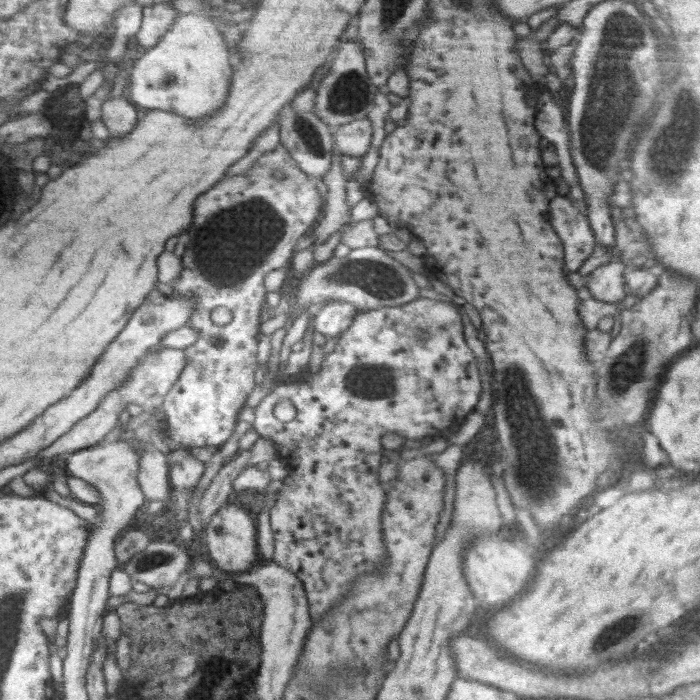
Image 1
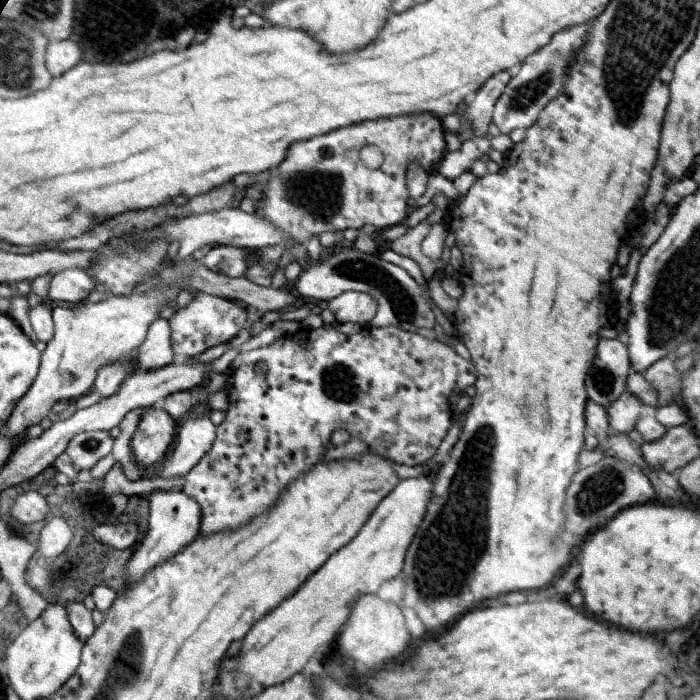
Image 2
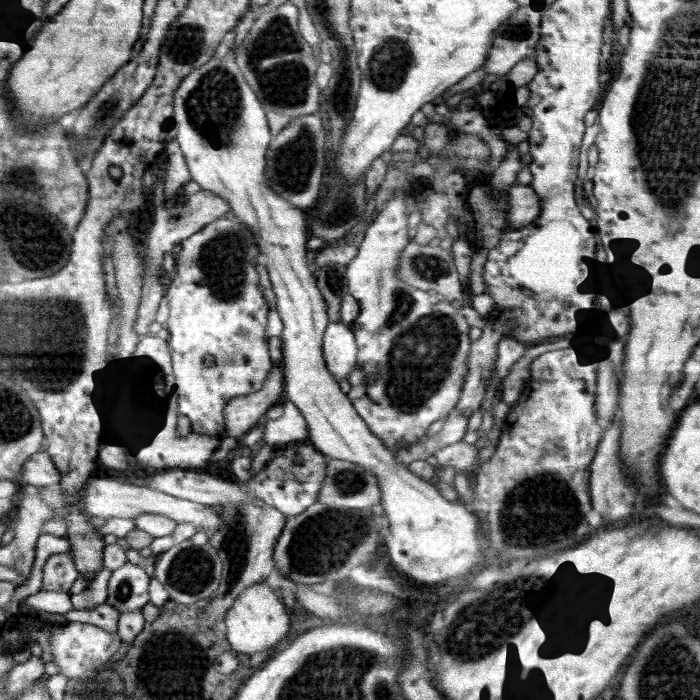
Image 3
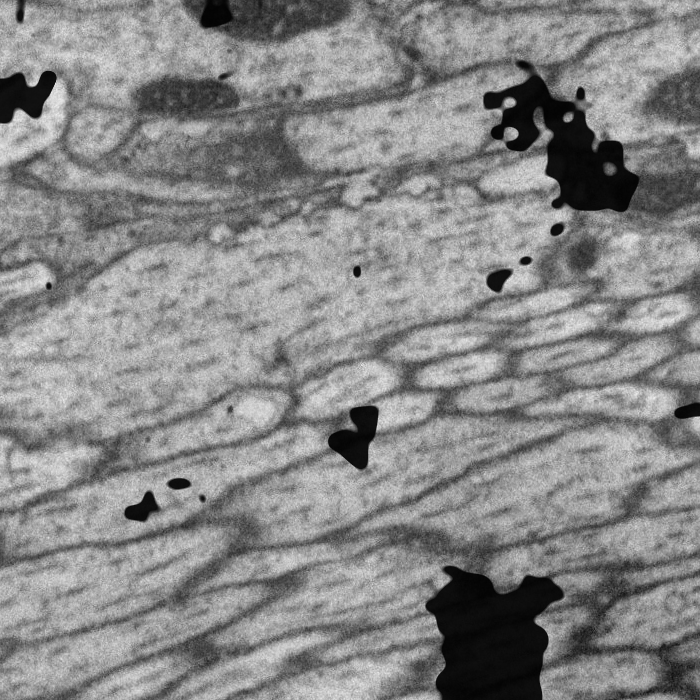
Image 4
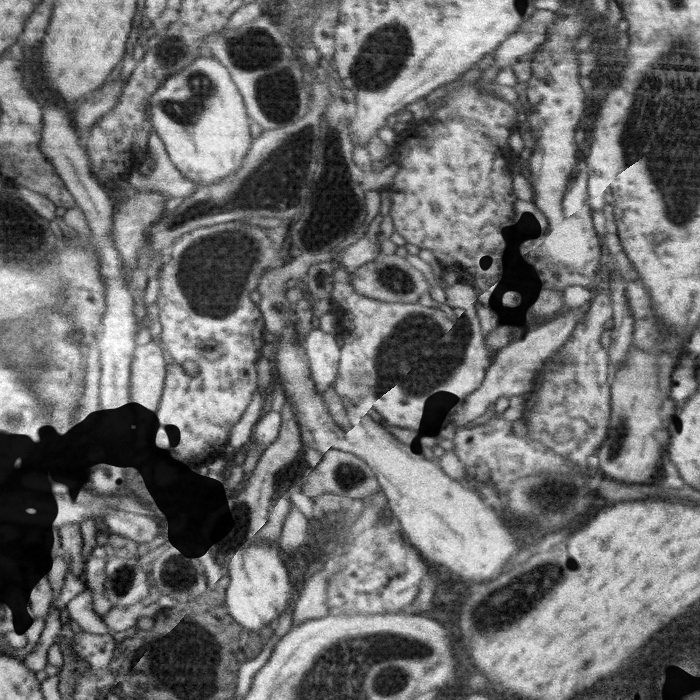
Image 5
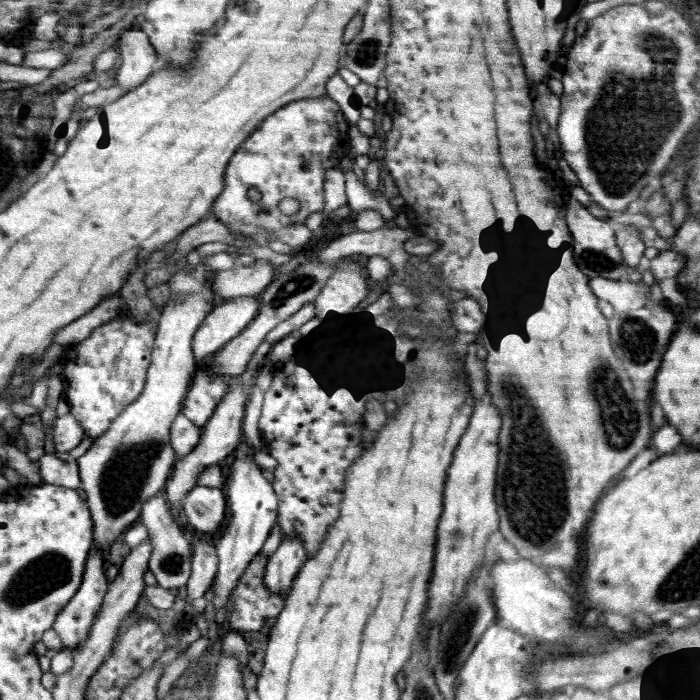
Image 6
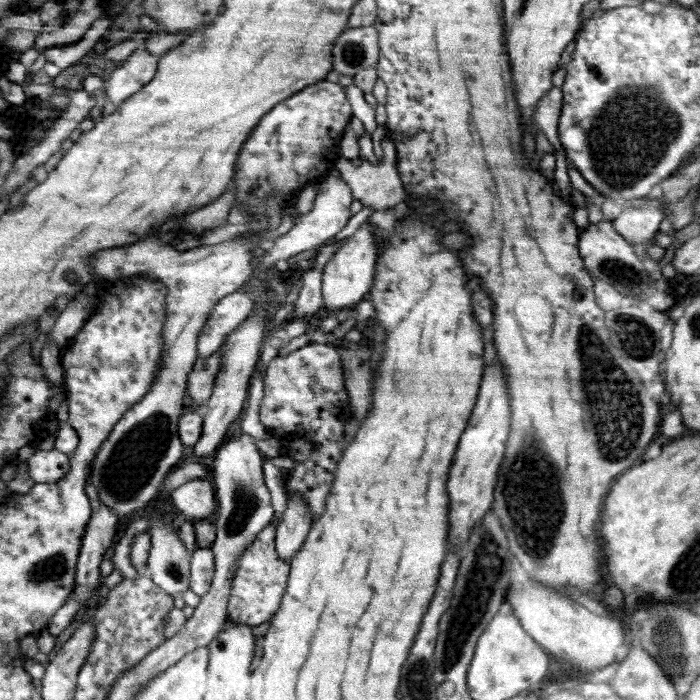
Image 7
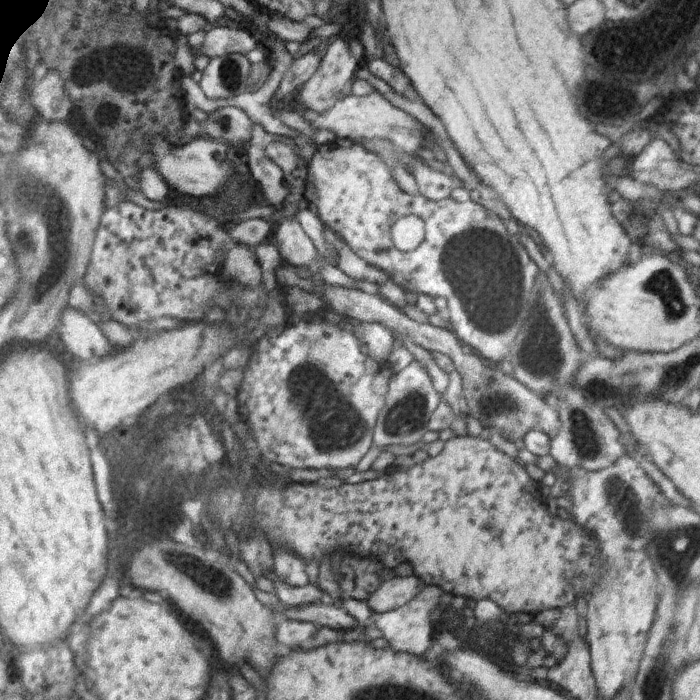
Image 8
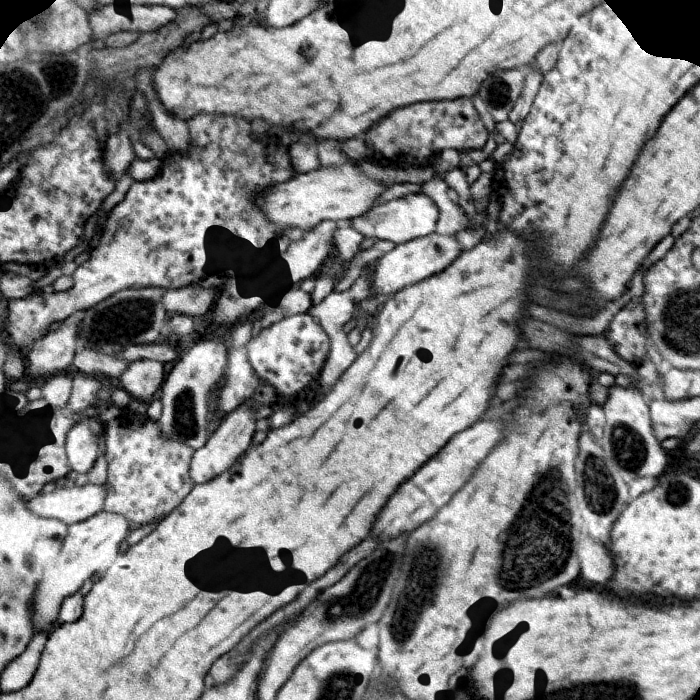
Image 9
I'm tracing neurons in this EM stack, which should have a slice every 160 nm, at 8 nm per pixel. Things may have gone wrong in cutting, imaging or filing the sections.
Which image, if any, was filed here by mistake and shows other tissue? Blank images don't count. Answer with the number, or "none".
4

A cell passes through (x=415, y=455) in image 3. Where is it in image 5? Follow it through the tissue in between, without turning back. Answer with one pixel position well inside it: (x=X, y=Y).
(x=513, y=373)

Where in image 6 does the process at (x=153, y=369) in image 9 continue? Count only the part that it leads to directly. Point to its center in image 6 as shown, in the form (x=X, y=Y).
(x=205, y=508)

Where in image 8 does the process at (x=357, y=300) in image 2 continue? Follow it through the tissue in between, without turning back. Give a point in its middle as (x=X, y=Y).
(x=378, y=340)

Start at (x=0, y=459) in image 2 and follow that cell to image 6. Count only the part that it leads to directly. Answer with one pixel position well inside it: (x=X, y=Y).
(x=75, y=623)

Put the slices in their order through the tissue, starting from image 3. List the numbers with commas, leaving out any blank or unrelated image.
3, 5, 8, 1, 2, 6, 7, 9

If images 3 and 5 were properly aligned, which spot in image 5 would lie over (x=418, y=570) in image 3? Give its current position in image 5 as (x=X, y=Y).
(x=428, y=560)

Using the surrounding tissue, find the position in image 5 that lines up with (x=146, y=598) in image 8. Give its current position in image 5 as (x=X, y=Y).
(x=667, y=436)

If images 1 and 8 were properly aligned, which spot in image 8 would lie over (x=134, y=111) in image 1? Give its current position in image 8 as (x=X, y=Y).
(x=653, y=240)

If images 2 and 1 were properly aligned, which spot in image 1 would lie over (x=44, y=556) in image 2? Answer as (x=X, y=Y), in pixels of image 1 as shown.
(x=184, y=679)

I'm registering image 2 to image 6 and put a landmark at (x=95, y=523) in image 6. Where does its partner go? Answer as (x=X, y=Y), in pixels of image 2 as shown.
(x=43, y=376)

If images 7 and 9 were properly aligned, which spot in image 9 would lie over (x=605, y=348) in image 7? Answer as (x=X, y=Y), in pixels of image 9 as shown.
(x=568, y=483)

